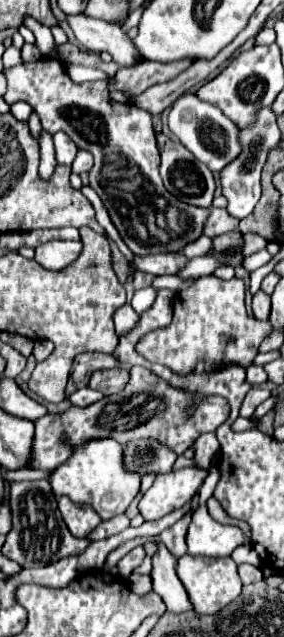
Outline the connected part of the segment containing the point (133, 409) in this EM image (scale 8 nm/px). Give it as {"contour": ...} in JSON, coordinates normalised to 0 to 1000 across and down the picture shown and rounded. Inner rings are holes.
{"contour":[[[468,575],[454,587],[447,609],[419,622],[370,622],[292,644],[165,650],[123,659],[123,732],[109,735],[201,735],[264,703],[349,688],[398,688],[433,700],[468,691],[553,691],[637,716],[701,681],[750,678],[799,659],[799,631],[785,631],[785,625],[722,625],[687,637],[687,647],[658,653],[644,644],[673,637],[673,631],[651,615],[588,606],[504,575]]]}

